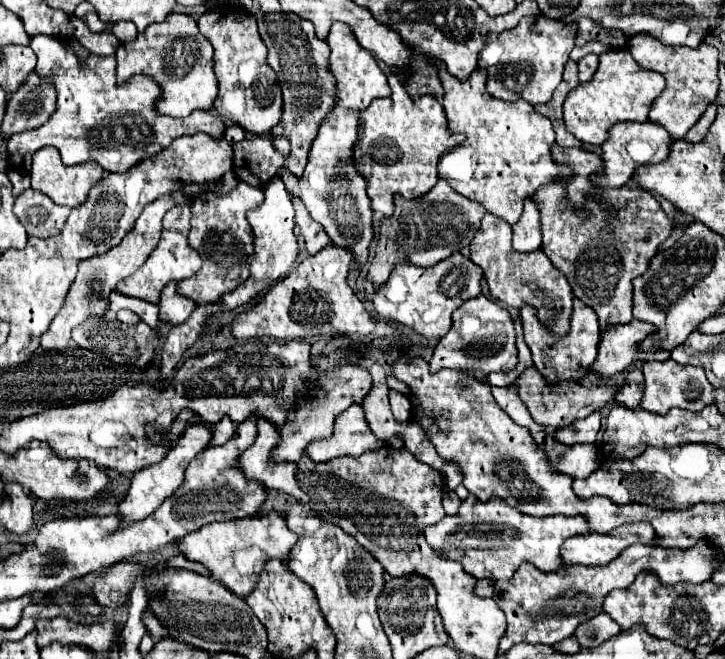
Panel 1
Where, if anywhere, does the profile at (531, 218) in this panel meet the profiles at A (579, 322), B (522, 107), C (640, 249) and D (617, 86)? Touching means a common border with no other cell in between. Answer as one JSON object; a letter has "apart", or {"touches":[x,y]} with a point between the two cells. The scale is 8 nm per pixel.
{"A":"apart","B":{"touches":[522,209]},"C":{"touches":[539,221]},"D":"apart"}

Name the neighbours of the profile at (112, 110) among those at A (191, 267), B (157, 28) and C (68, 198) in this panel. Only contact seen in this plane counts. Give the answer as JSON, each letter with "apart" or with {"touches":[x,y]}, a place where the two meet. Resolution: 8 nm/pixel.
{"A":"apart","B":{"touches":[157,96]},"C":{"touches":[62,161]}}

